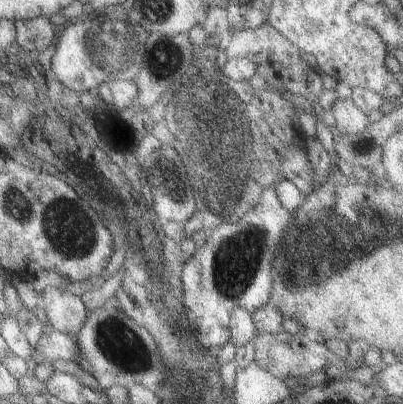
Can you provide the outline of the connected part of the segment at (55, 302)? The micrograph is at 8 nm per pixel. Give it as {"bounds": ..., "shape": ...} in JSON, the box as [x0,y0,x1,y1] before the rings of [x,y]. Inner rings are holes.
{"bounds":[40,287,87,335],"shape":[[[48,287],[40,298],[44,317],[54,330],[74,335],[82,327],[87,311],[81,299],[52,287]]]}

